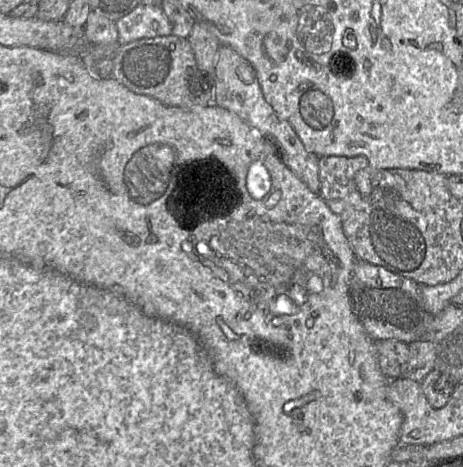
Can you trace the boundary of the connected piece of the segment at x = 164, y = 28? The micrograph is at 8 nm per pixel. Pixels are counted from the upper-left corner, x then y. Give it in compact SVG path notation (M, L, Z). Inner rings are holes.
M139 4L116 22L119 44L172 34L172 26L160 6Z

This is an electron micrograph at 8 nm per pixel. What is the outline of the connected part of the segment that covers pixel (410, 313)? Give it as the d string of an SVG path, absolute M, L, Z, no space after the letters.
M356 260L354 264L349 282L349 295L353 312L373 340L395 339L406 344L423 340L423 334L429 328L434 317L423 306L420 285L417 282L393 273L383 266L363 260Z

